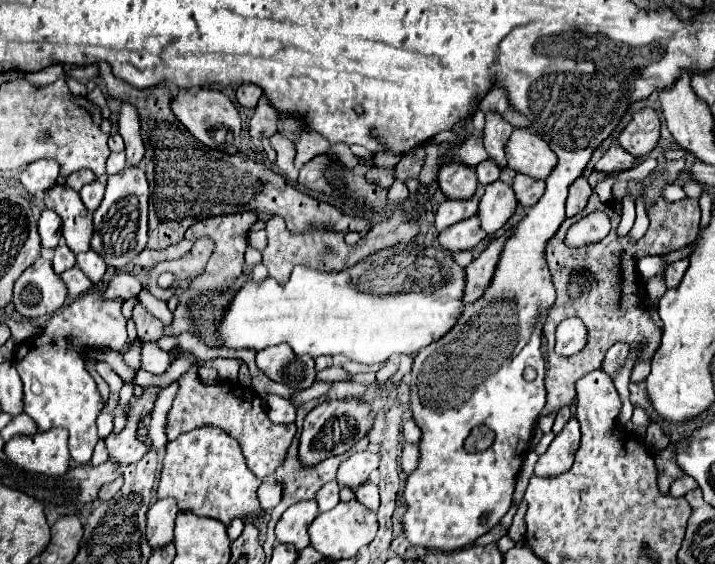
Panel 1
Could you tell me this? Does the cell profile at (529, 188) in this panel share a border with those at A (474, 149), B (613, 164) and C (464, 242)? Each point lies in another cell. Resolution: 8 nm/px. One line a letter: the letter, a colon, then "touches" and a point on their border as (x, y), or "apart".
A: apart
B: apart
C: apart

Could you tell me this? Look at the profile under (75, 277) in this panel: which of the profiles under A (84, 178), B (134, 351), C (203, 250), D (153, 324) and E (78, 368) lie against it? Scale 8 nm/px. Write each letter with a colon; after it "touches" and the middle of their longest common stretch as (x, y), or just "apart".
A: apart
B: apart
C: apart
D: apart
E: touches (82, 294)

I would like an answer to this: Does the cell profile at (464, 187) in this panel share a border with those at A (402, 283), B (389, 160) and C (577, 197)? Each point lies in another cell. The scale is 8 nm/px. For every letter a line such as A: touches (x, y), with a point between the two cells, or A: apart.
A: apart
B: apart
C: apart

